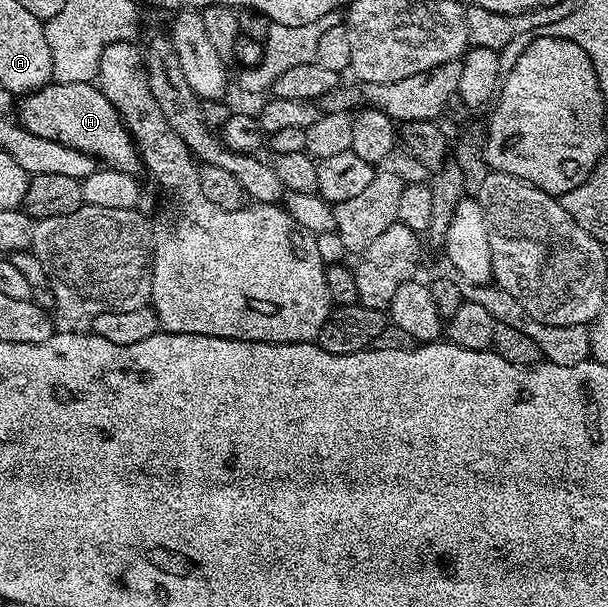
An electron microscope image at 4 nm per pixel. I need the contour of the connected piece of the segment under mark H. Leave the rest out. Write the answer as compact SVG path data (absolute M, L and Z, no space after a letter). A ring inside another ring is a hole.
M53 82L37 91L25 93L19 99L18 112L19 108L18 122L32 134L82 150L114 170L133 174L141 171L140 154L123 116L95 83Z

